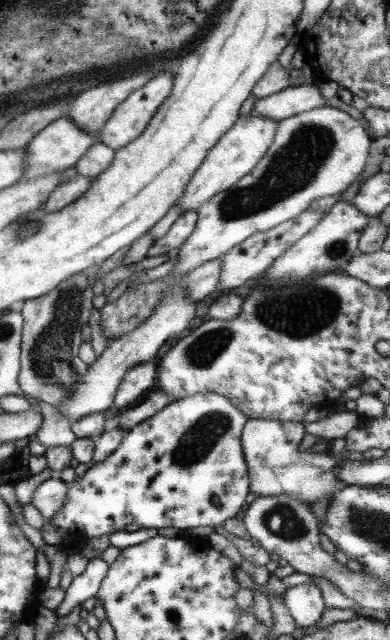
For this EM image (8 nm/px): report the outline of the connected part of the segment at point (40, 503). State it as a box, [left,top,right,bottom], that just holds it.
[29,475,67,521]

